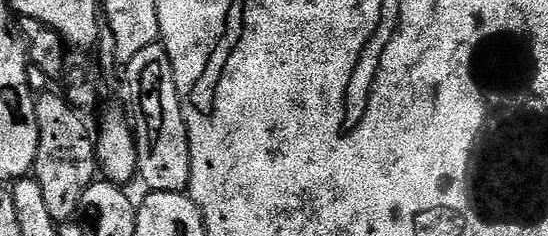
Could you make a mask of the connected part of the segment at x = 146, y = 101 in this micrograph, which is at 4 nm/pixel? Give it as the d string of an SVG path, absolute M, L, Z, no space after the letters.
M157 41L146 45L146 49L135 55L123 70L124 87L128 90L128 103L132 106L130 119L134 124L139 182L144 182L149 192L187 192L190 181L190 145L178 89L174 85L170 57L164 44Z

